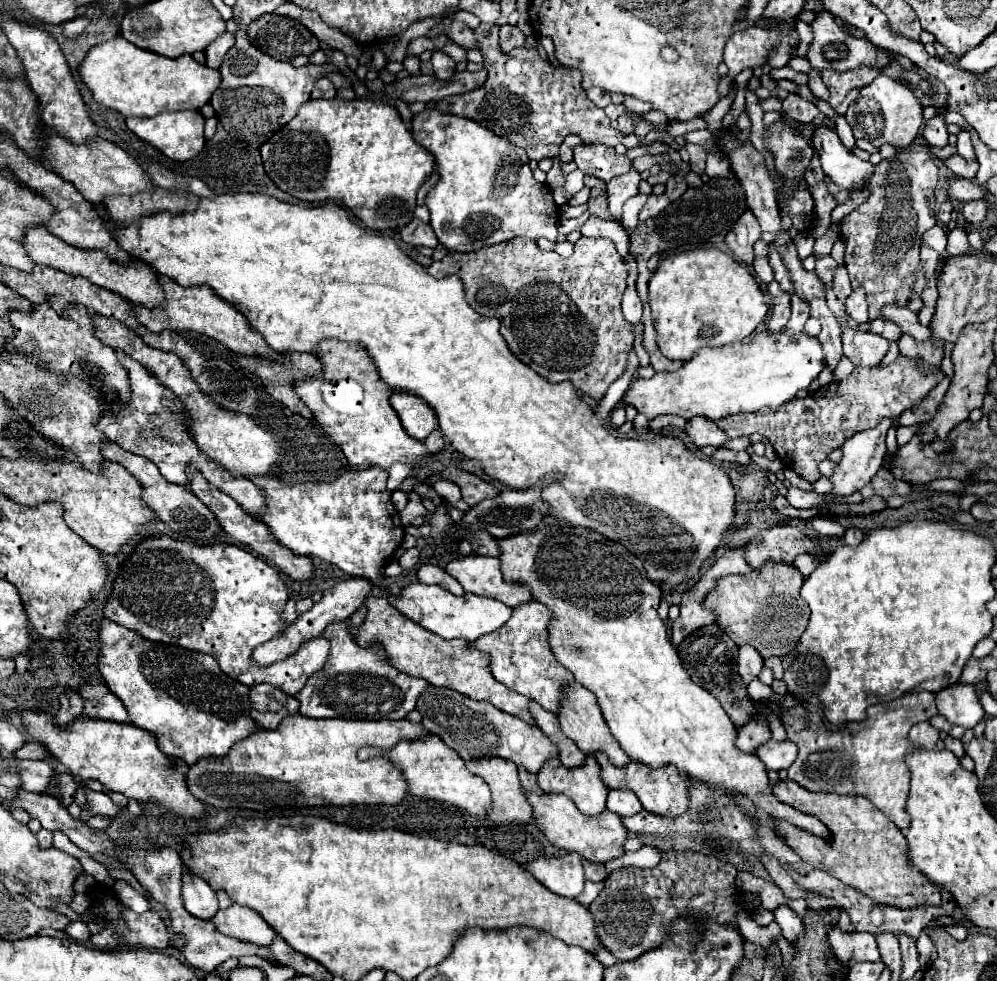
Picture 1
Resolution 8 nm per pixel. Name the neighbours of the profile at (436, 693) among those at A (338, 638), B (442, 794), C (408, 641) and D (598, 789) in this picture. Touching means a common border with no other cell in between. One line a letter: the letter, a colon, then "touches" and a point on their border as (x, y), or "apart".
A: touches (420, 696)
B: touches (448, 746)
C: touches (483, 701)
D: touches (545, 763)

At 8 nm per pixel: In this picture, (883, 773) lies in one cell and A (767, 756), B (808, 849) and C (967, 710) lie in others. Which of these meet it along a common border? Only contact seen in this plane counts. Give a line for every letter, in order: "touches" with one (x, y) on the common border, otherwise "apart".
A: touches (797, 751)
B: touches (852, 795)
C: touches (935, 702)

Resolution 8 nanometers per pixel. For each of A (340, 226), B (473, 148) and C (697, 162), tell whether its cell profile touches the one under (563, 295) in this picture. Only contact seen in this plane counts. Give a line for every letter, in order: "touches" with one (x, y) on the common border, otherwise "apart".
A: touches (500, 332)
B: touches (493, 245)
C: apart

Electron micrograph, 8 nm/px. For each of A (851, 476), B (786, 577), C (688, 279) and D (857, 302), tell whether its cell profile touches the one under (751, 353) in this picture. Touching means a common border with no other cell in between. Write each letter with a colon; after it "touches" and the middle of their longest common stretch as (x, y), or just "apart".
A: apart
B: apart
C: touches (705, 347)
D: apart

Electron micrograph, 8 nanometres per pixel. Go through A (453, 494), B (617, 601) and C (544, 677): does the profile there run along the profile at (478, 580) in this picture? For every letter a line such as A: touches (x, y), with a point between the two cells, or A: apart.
A: apart
B: touches (514, 581)
C: touches (521, 602)

